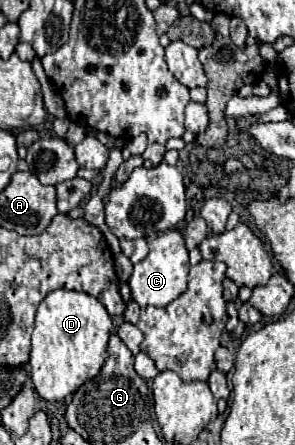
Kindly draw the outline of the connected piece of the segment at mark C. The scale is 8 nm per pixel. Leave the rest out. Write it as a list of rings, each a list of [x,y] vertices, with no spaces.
[[[169,229],[165,233],[161,233],[157,239],[153,239],[149,243],[149,255],[133,265],[133,273],[129,277],[129,287],[131,287],[131,297],[139,303],[135,303],[133,299],[127,301],[127,311],[125,311],[125,321],[129,323],[137,323],[139,321],[139,307],[161,307],[161,305],[169,305],[169,301],[177,299],[185,289],[187,289],[187,275],[189,275],[189,253],[185,247],[185,239],[179,231]]]

